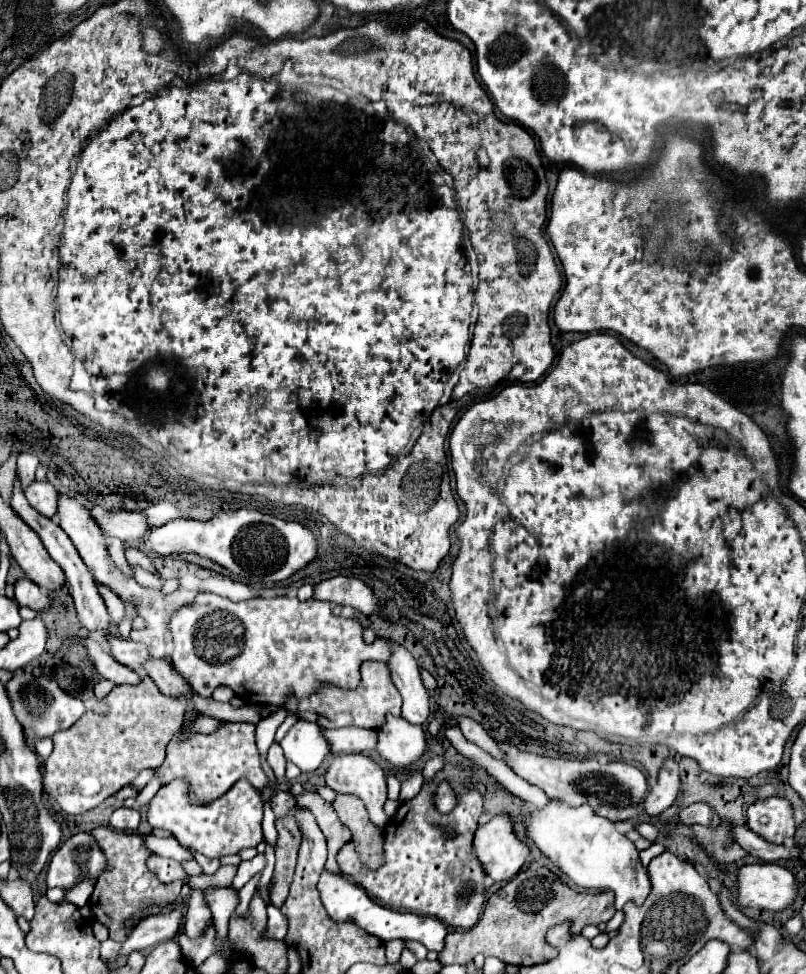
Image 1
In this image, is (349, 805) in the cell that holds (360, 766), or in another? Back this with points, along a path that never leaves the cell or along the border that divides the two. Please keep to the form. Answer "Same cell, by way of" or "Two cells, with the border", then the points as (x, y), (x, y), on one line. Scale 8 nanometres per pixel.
Two cells, with the border (337, 793), (346, 793), (358, 796), (358, 798), (360, 798), (360, 800), (362, 800), (362, 802), (366, 805), (370, 820), (376, 826), (383, 829)

